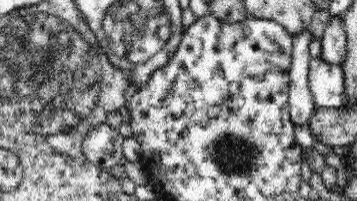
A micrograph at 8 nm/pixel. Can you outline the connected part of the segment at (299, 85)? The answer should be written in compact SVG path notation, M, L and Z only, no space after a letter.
M309 30L292 35L292 55L289 69L289 111L291 121L295 125L304 125L318 109L309 90L308 72L310 69L310 53L308 45L312 42Z

